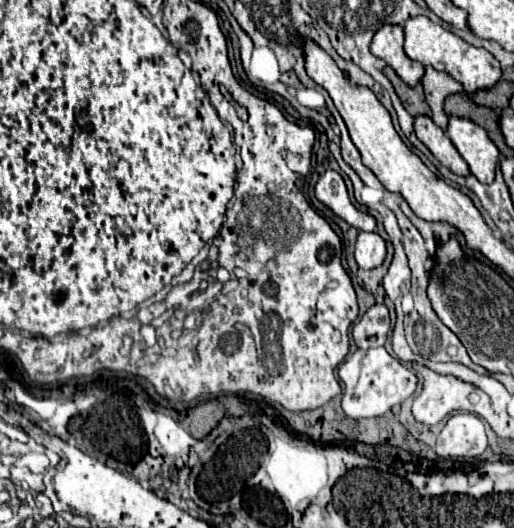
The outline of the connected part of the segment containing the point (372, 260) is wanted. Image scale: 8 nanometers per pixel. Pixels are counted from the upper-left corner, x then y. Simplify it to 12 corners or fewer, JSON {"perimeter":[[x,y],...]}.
{"perimeter":[[359,232],[355,260],[359,268],[377,268],[387,254],[375,232]]}

